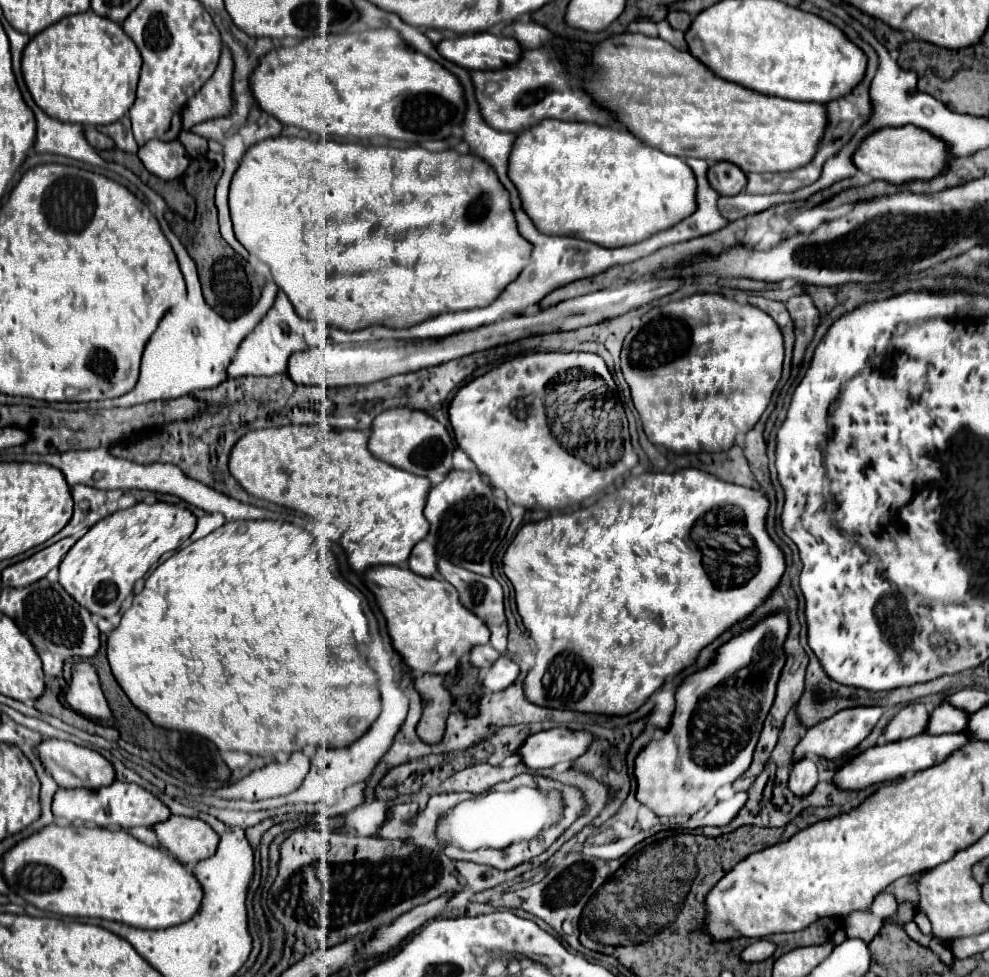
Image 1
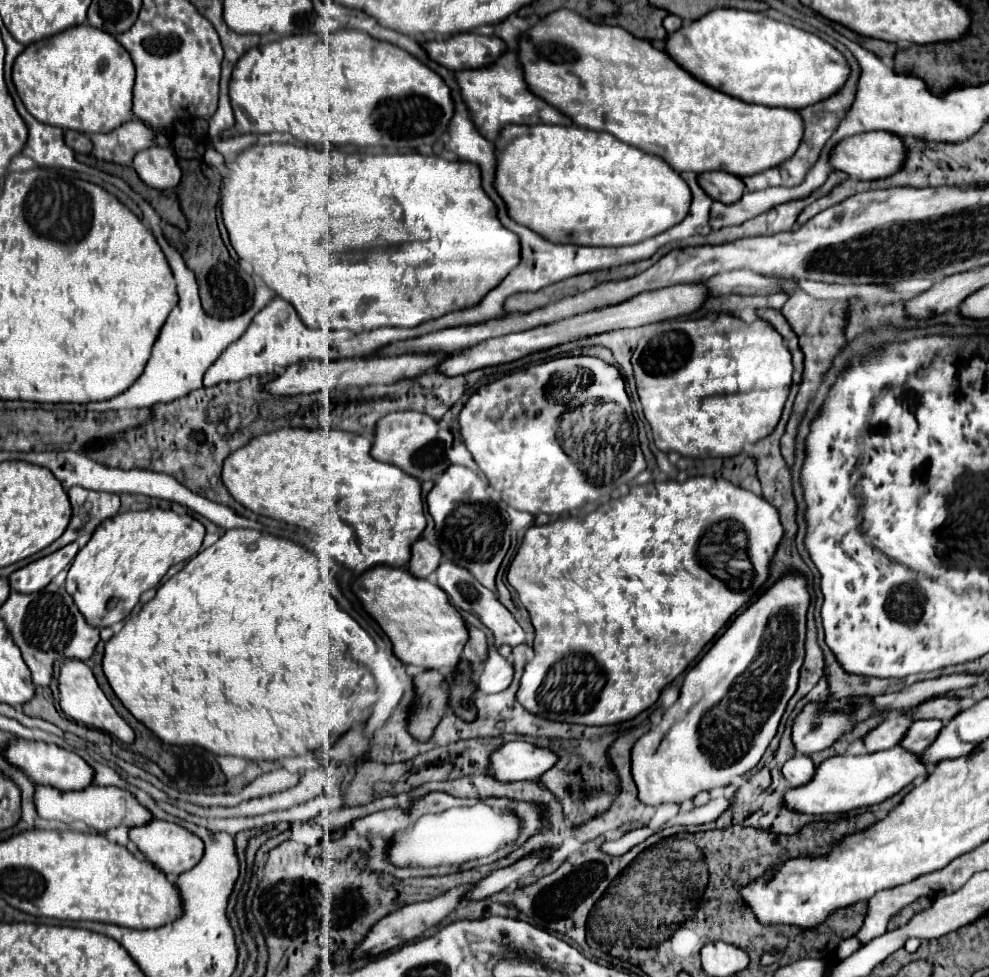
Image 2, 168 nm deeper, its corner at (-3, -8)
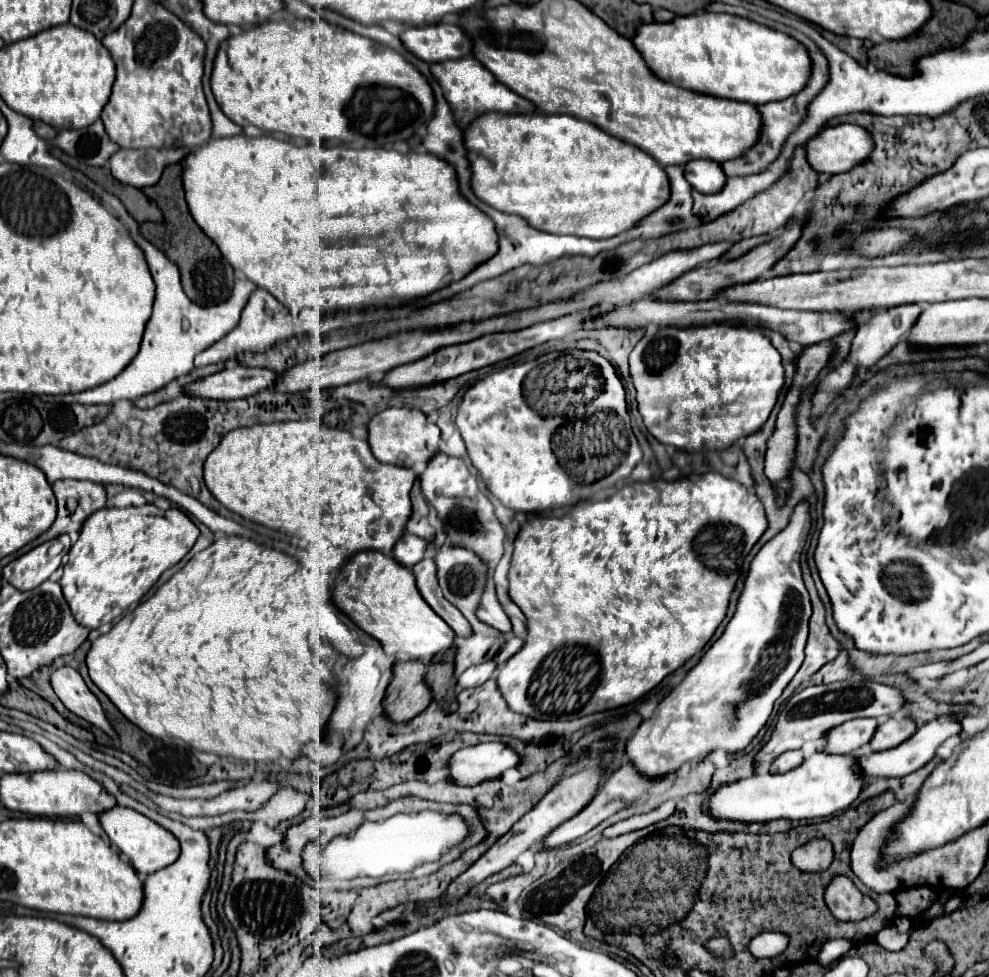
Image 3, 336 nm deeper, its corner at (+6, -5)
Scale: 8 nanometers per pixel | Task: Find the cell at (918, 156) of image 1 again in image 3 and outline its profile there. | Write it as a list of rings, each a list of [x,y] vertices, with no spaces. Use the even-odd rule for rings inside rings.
[[[841,123],[825,127],[819,135],[811,137],[805,143],[805,153],[817,173],[837,175],[859,165],[859,161],[871,153],[871,137],[859,125]]]

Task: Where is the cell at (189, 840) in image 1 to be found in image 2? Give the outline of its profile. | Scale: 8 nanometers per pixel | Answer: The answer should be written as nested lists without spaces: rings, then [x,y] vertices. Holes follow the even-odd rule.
[[[152,820],[150,824],[146,826],[140,826],[140,828],[132,828],[130,830],[130,840],[138,844],[140,852],[148,856],[148,860],[160,868],[162,872],[166,872],[166,876],[170,880],[176,880],[176,876],[180,876],[182,872],[188,872],[192,870],[204,856],[204,842],[188,832],[186,828],[178,826],[178,824],[172,824],[172,822],[164,822],[164,820]]]

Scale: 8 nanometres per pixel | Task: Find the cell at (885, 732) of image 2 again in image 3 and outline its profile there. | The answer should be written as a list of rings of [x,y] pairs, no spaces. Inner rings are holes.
[[[877,719],[845,721],[825,733],[823,751],[829,755],[853,755],[857,749],[871,741],[875,729]]]

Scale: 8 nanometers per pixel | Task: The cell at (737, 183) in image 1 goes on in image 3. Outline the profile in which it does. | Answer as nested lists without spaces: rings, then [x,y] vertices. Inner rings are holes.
[[[689,161],[683,165],[683,173],[693,189],[707,195],[719,193],[719,189],[723,189],[723,181],[727,181],[717,161]]]

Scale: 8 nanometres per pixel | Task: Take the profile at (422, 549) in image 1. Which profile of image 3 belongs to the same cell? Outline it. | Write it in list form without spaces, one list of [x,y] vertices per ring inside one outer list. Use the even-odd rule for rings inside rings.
[[[403,533],[399,537],[399,541],[395,543],[395,549],[393,549],[393,557],[405,565],[405,567],[413,567],[415,563],[419,563],[423,559],[423,553],[425,553],[425,547],[427,547],[427,541],[413,535],[413,533]]]

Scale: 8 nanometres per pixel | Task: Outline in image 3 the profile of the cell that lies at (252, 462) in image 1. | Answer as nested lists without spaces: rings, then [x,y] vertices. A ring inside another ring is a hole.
[[[317,419],[287,421],[287,423],[311,423],[311,425],[279,425],[279,427],[241,427],[229,431],[221,443],[207,457],[203,477],[207,489],[229,511],[265,525],[275,531],[297,535],[307,543],[337,543],[343,545],[345,557],[373,549],[385,555],[393,553],[393,545],[401,537],[405,523],[411,515],[409,491],[417,475],[413,469],[379,463],[369,443],[355,439],[349,431],[333,429]]]

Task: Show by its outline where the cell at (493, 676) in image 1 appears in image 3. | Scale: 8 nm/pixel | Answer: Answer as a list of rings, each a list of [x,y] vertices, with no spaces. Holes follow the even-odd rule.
[[[485,661],[481,665],[473,665],[463,675],[459,675],[459,679],[457,679],[457,691],[459,689],[471,689],[471,687],[483,685],[493,675],[493,671],[495,671],[495,663],[493,661]]]

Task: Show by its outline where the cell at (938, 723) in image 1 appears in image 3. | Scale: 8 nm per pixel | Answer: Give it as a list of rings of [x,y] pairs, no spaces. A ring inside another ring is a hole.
[[[889,717],[875,731],[873,739],[869,741],[869,749],[871,751],[891,749],[891,747],[907,741],[907,737],[911,737],[915,733],[915,729],[917,727],[909,717]]]

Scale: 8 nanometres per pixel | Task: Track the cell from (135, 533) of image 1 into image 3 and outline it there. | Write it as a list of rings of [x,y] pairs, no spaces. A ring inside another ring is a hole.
[[[141,505],[141,507],[103,507],[95,511],[85,523],[79,533],[77,543],[69,551],[69,561],[63,567],[61,587],[63,595],[69,603],[69,609],[75,621],[87,629],[97,629],[103,623],[111,623],[123,611],[137,603],[161,577],[161,573],[175,563],[179,563],[195,545],[199,537],[197,525],[179,509],[161,511],[155,505]]]

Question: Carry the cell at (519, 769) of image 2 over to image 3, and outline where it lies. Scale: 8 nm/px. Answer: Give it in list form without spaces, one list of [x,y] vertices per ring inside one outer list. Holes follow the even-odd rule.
[[[481,743],[459,749],[449,761],[449,779],[455,785],[475,785],[501,777],[505,769],[515,767],[519,755],[503,743]]]

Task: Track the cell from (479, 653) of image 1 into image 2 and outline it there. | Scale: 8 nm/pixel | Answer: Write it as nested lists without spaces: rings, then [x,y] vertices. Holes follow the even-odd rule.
[[[468,624],[468,632],[470,632],[470,640],[464,646],[464,658],[472,664],[472,666],[480,666],[482,662],[488,660],[488,642],[486,642],[486,634],[476,628],[474,624]]]

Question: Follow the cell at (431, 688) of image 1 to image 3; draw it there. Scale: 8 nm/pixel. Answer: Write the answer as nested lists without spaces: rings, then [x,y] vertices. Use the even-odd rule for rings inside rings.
[[[421,659],[397,661],[393,665],[393,681],[383,699],[383,709],[391,721],[409,721],[409,717],[425,711],[431,703],[431,691],[425,685],[425,669]]]

